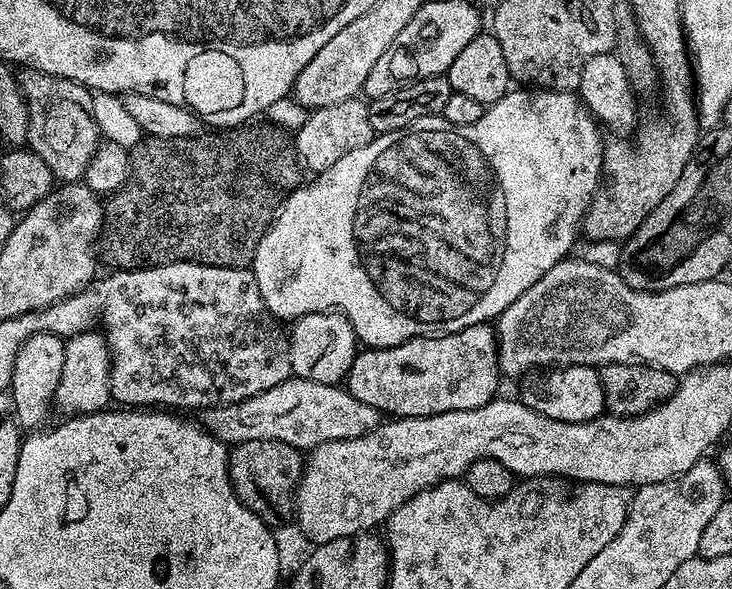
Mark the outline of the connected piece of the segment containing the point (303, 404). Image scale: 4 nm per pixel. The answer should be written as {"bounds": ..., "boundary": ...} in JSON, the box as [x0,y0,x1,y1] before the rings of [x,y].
{"bounds":[202,376,382,450],"boundary":[[[292,376],[264,393],[233,404],[203,409],[202,426],[223,444],[235,446],[255,440],[277,440],[301,450],[311,450],[322,442],[358,438],[373,432],[382,423],[382,414],[366,402],[358,402],[347,387],[340,384],[310,382]]]}

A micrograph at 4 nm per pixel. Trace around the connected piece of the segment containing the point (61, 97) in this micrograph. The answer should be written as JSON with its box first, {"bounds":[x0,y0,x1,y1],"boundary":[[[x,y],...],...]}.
{"bounds":[18,68,100,183],"boundary":[[[33,68],[23,69],[18,81],[29,118],[27,145],[50,167],[57,181],[77,183],[83,179],[84,170],[100,143],[99,128],[92,114],[91,91],[72,79]]]}

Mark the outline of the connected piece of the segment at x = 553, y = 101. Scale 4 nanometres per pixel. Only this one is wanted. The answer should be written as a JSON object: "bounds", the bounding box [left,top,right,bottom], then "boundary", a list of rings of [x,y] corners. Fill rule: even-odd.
{"bounds":[250,90,605,348],"boundary":[[[510,90],[498,102],[487,105],[482,118],[471,126],[454,126],[454,122],[446,122],[443,115],[437,114],[418,118],[414,123],[393,132],[373,135],[369,144],[358,146],[358,150],[350,150],[350,154],[342,154],[334,166],[312,178],[309,184],[301,183],[287,193],[264,237],[258,242],[250,265],[261,296],[276,319],[294,322],[306,314],[335,310],[347,316],[361,345],[389,348],[415,336],[457,332],[466,326],[495,321],[518,297],[526,294],[526,290],[530,290],[530,286],[534,286],[534,282],[538,282],[546,270],[565,259],[578,239],[584,215],[604,171],[605,141],[600,140],[602,128],[576,92],[520,91],[524,92]]]}

